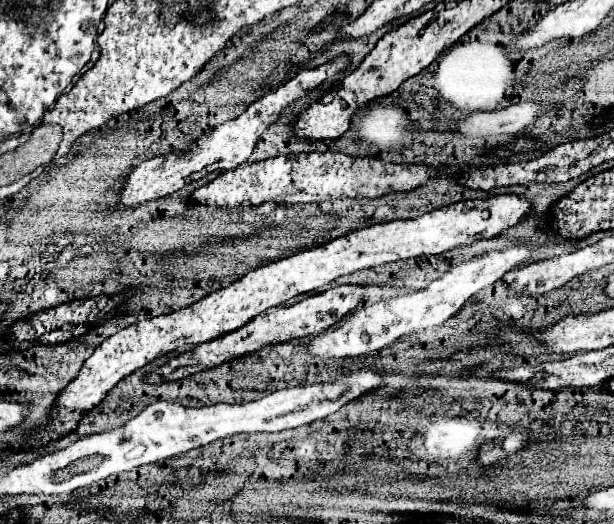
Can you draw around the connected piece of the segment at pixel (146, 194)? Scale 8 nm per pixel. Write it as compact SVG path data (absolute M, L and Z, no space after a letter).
M342 55L342 57L338 57L336 61L326 63L326 65L318 67L318 69L302 69L294 79L286 81L286 83L280 85L278 89L274 89L274 91L266 93L262 99L254 101L240 117L236 117L236 119L232 119L232 121L226 121L224 125L218 125L218 127L210 129L208 133L202 133L202 137L198 137L198 141L196 141L188 151L178 151L178 153L172 151L172 153L166 153L166 155L160 155L160 157L154 157L154 159L148 159L148 161L144 161L144 163L140 163L140 165L128 175L128 179L124 181L124 187L122 187L122 191L120 191L118 203L120 203L122 207L126 207L126 209L134 209L134 207L138 207L138 205L144 203L144 201L152 201L152 199L158 199L158 197L172 195L174 191L182 189L184 185L188 185L188 183L192 183L192 181L198 181L198 179L202 179L204 175L208 175L208 173L212 173L212 171L216 171L216 169L226 171L226 169L234 169L234 167L238 167L238 165L242 165L242 163L246 163L248 157L252 155L252 149L254 149L256 141L260 139L260 135L262 135L274 121L278 121L280 111L282 111L288 103L292 103L292 101L296 101L296 99L308 95L312 89L316 89L316 87L320 85L320 81L324 81L324 79L328 79L328 77L334 77L334 75L342 75L344 69L346 69L346 65L348 65L348 59Z

